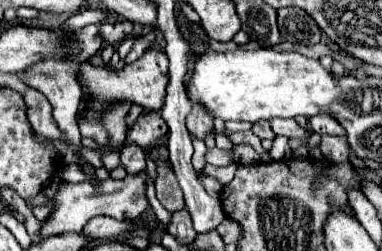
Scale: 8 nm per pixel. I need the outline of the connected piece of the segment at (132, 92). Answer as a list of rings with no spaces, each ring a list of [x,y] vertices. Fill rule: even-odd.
[[[150,48],[144,52],[142,58],[138,58],[132,64],[122,66],[120,70],[108,68],[108,66],[94,66],[90,62],[82,62],[78,72],[76,72],[78,84],[82,86],[84,98],[86,98],[86,108],[84,114],[80,116],[80,132],[84,138],[94,140],[98,146],[108,144],[108,130],[104,128],[104,112],[108,108],[114,108],[120,102],[130,102],[130,104],[140,104],[146,110],[160,110],[164,104],[164,92],[166,92],[166,82],[168,82],[168,58],[164,52]]]

